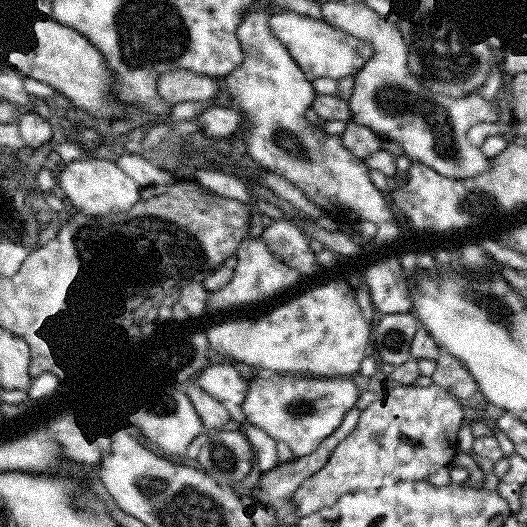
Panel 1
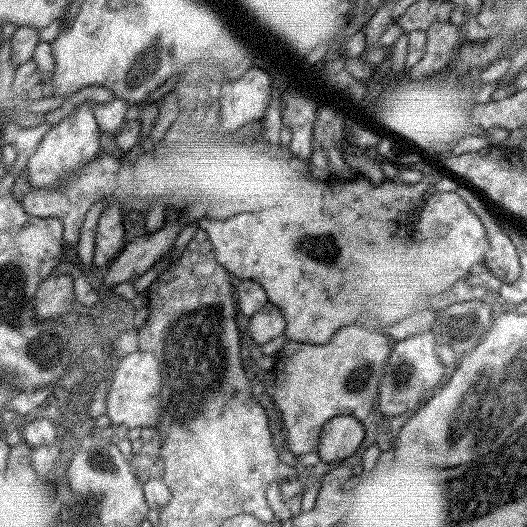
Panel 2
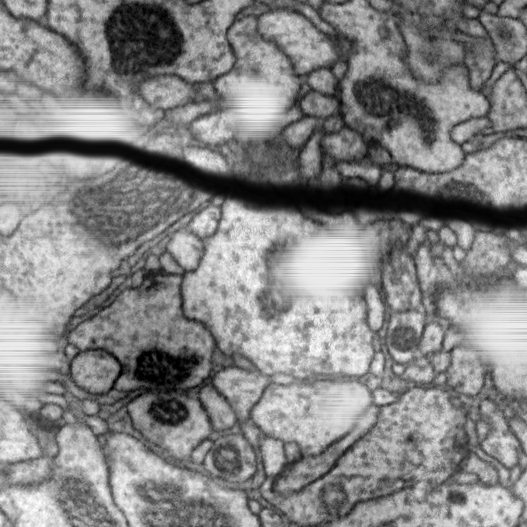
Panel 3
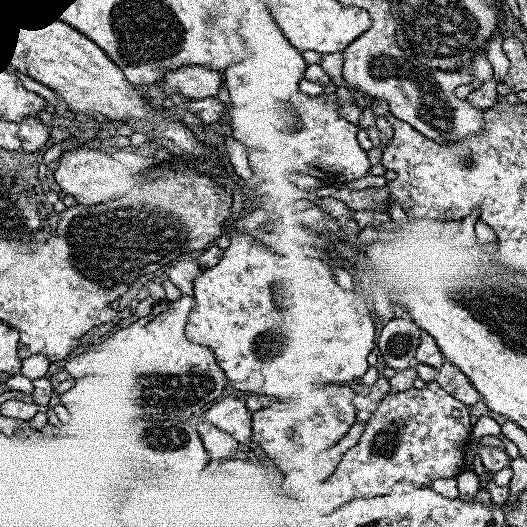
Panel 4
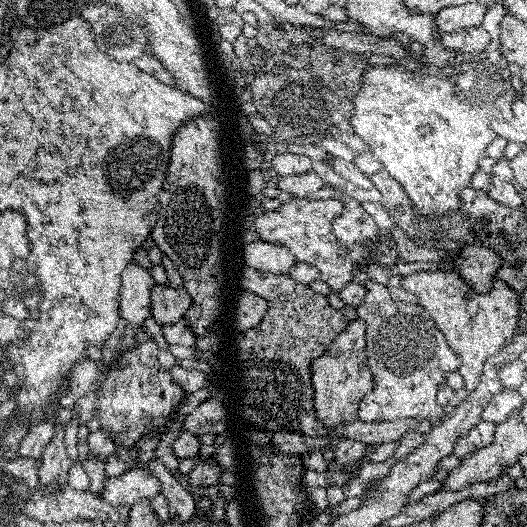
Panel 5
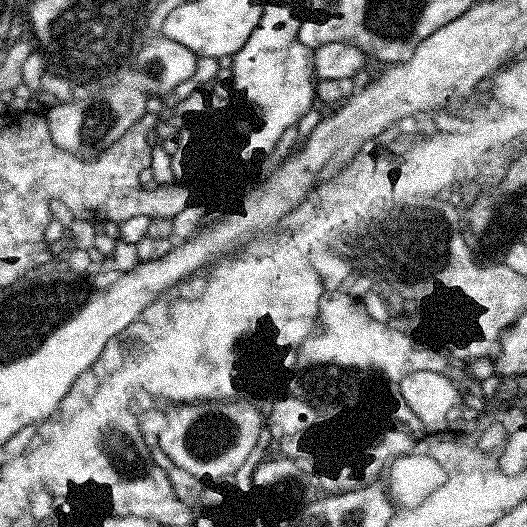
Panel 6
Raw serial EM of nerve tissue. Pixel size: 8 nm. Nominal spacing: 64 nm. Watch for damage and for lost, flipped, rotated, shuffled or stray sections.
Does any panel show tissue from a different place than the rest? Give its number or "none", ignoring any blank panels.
5

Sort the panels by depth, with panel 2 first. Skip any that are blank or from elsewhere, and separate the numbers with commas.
2, 3, 1, 4, 6

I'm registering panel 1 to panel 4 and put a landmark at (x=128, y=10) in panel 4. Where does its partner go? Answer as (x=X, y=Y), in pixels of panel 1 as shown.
(x=131, y=11)

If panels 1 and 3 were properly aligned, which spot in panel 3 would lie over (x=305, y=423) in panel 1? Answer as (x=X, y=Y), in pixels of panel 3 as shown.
(x=314, y=428)

